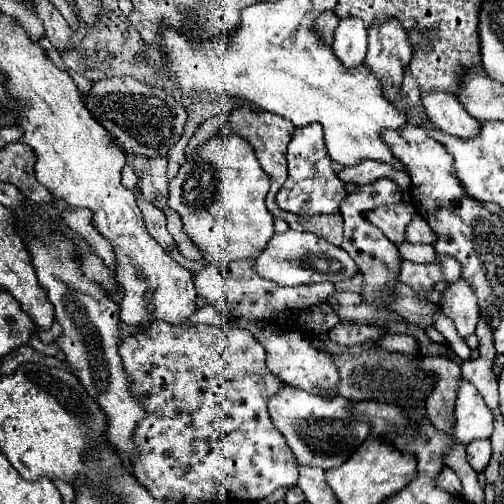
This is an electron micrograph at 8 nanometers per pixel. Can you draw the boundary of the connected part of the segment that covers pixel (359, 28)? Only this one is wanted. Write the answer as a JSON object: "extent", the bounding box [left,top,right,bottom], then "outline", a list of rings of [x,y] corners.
{"extent":[333,17,367,67],"outline":[[[347,17],[339,21],[333,41],[335,55],[343,59],[345,67],[357,67],[365,59],[367,51],[367,27],[357,17]]]}

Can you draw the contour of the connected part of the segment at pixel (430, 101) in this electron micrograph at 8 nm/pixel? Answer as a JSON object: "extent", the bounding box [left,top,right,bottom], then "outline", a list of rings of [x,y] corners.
{"extent":[421,91,479,139],"outline":[[[433,91],[421,95],[421,101],[431,123],[435,123],[435,127],[439,127],[441,131],[447,131],[449,135],[455,135],[459,139],[473,139],[479,133],[479,121],[471,119],[471,115],[465,111],[459,99],[455,99],[455,95]]]}

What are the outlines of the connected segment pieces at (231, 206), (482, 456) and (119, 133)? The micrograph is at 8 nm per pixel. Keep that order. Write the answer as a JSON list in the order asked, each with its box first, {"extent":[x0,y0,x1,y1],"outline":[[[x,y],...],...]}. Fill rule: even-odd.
[{"extent":[169,135,273,265],"outline":[[[229,135],[225,141],[209,139],[197,147],[195,155],[187,155],[185,165],[181,165],[177,177],[169,183],[169,207],[179,213],[185,235],[201,251],[203,259],[223,265],[259,255],[259,251],[263,251],[267,241],[273,237],[273,217],[265,207],[269,185],[269,175],[261,169],[259,161],[255,159],[255,151],[251,151],[245,139],[237,135]]]},{"extent":[467,439,491,473],"outline":[[[487,439],[471,441],[471,443],[467,445],[467,461],[469,461],[469,465],[471,465],[477,473],[485,471],[489,459],[491,459],[491,443],[489,443]]]},{"extent":[85,77,187,157],"outline":[[[111,77],[93,83],[91,93],[85,99],[91,115],[119,139],[123,149],[141,153],[147,157],[169,157],[169,149],[183,135],[187,113],[183,105],[165,89],[151,87],[133,77]]]}]

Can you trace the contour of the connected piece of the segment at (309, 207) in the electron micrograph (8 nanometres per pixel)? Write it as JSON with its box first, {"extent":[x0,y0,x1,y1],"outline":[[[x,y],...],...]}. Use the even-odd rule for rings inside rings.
{"extent":[277,123,347,217],"outline":[[[319,123],[301,127],[295,131],[289,143],[287,161],[289,161],[289,179],[277,193],[277,205],[283,211],[289,211],[301,217],[313,217],[313,215],[339,211],[339,203],[343,201],[347,191],[345,191],[345,183],[331,169],[331,157],[325,151],[323,129]]]}

